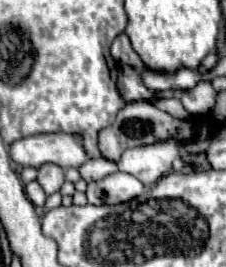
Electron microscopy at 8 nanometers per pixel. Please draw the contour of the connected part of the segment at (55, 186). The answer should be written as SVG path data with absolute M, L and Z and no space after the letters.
M43 165L39 169L39 177L37 177L37 183L45 189L47 195L59 191L59 187L63 185L65 181L65 169L59 167L59 165Z

